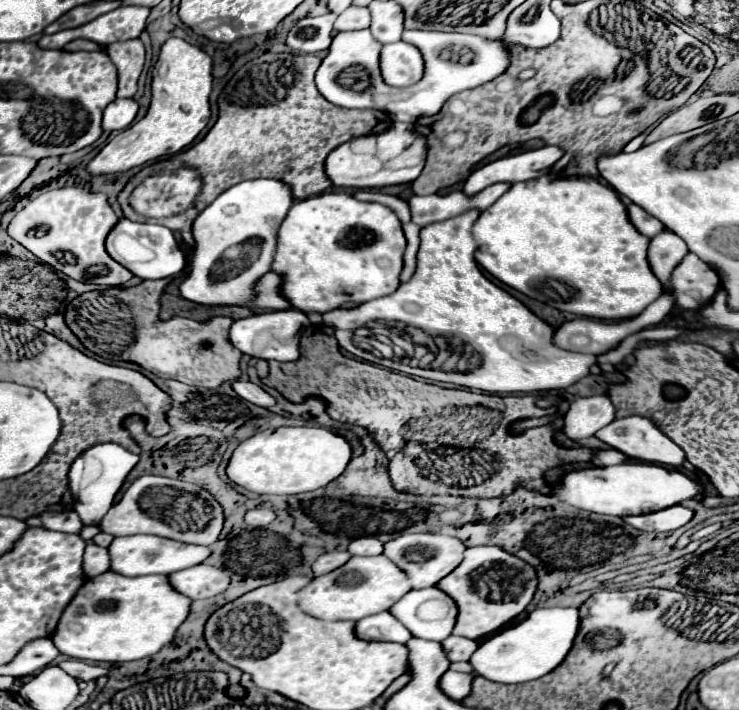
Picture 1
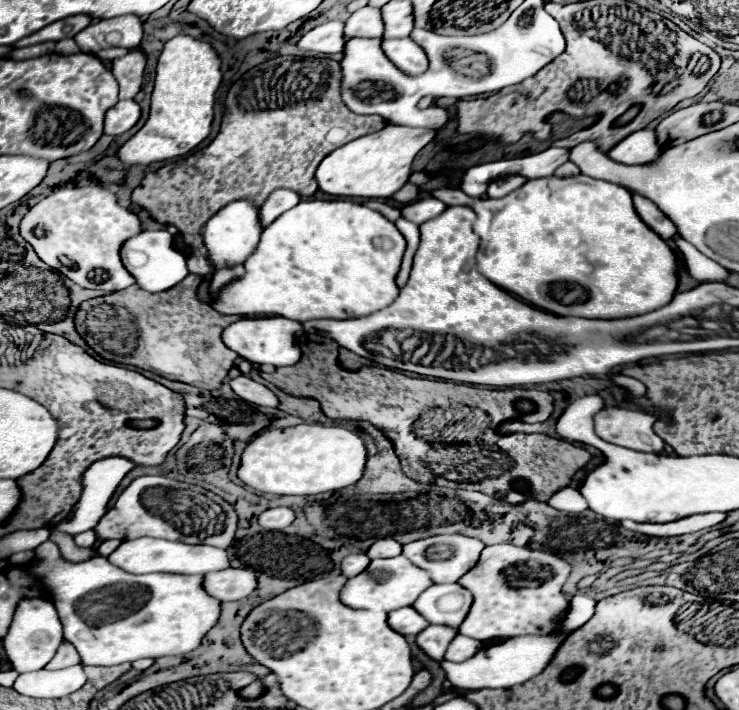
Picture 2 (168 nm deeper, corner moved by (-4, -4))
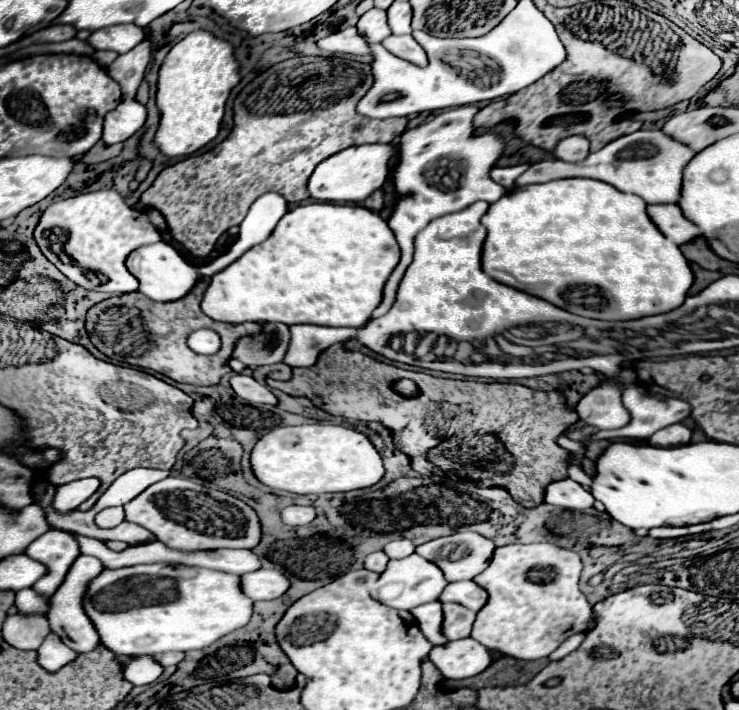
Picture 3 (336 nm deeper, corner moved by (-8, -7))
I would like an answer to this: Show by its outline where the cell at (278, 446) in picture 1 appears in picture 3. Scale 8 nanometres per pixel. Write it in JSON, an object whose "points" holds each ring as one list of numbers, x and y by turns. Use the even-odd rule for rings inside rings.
{"points":[[310,423,310,451,304,451,304,455,288,455,288,429,290,427,276,427,266,433,254,445,250,455,252,473,272,491,286,491,294,495,322,495,372,487,382,479,382,459,366,435,344,425]]}

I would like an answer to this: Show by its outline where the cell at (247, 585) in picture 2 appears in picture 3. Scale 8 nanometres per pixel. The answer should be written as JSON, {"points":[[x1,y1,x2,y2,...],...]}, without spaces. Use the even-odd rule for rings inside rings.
{"points":[[258,569,258,571,246,573,246,575,240,577,240,589,252,601,276,599,276,597,286,593,288,577,284,577,282,571]]}

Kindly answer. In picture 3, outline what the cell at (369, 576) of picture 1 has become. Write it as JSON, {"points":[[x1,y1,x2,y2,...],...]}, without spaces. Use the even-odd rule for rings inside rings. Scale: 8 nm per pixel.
{"points":[[412,553,406,559,392,559,388,561,384,573,378,577,376,585,374,585,374,599,394,607,394,609,412,609,416,605,424,605,430,601,436,601,436,597,442,593,442,589,448,585,448,581,444,579,444,575,440,573,440,569,436,569,436,565,432,565,430,561,424,561,420,555]]}

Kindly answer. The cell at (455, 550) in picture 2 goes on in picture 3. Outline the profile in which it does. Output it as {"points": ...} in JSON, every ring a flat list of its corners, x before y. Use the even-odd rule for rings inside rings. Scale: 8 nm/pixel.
{"points":[[454,533,418,545,416,553,440,567,446,581,452,583,474,579,482,573,488,567,494,549,494,543,478,533]]}

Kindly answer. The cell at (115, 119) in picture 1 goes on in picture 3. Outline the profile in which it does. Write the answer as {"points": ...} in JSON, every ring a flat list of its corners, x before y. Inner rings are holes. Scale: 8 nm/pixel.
{"points":[[136,99,132,101,120,101,120,105,110,111,104,119,104,135,102,141,112,145,112,143,122,143,128,137,132,137,146,121,146,107,140,105]]}

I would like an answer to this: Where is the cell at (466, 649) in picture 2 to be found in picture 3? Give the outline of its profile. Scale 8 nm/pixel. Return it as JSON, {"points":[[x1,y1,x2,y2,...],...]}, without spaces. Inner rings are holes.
{"points":[[472,637,434,647,428,659,440,669,446,679,474,677,492,663,490,651]]}

